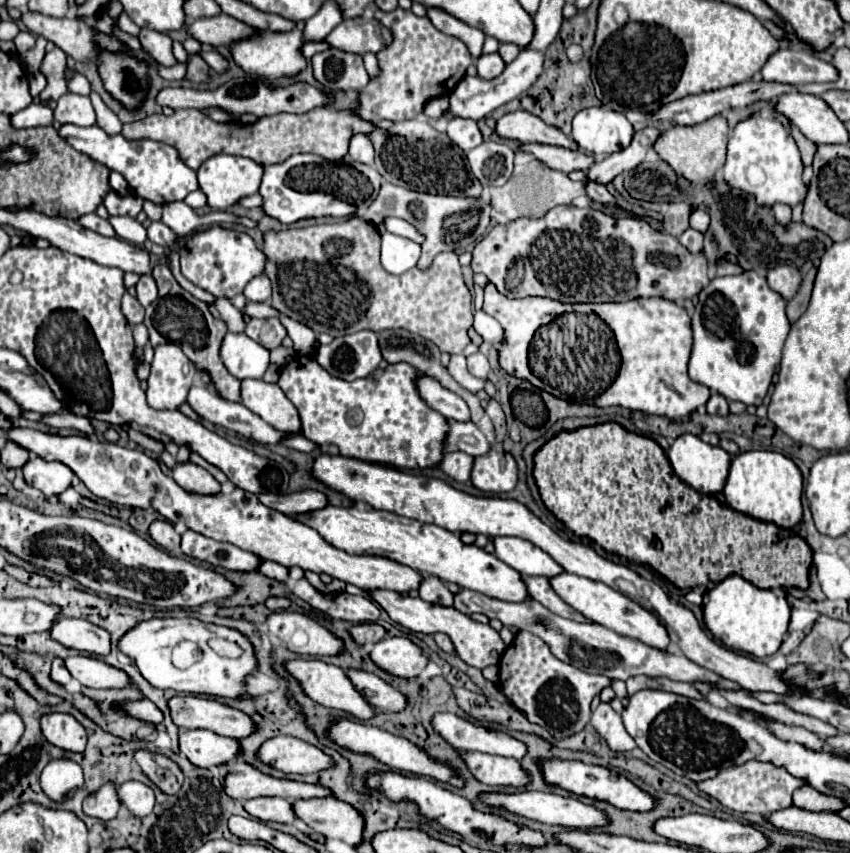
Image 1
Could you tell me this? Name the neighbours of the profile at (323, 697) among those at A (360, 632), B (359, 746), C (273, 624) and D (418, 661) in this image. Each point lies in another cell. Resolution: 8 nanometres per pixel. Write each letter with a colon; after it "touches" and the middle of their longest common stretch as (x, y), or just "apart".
A: apart
B: touches (356, 719)
C: touches (307, 656)
D: apart

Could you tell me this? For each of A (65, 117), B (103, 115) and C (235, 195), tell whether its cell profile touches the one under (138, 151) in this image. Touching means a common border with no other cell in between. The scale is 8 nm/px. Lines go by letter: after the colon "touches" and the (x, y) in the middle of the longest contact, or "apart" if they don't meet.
A: touches (78, 125)
B: touches (106, 131)
C: touches (197, 179)

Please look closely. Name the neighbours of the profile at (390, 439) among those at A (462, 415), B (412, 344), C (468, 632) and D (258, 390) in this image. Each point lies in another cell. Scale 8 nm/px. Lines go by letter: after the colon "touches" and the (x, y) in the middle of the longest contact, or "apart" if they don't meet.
A: touches (426, 401)
B: touches (408, 363)
C: apart
D: touches (292, 404)

